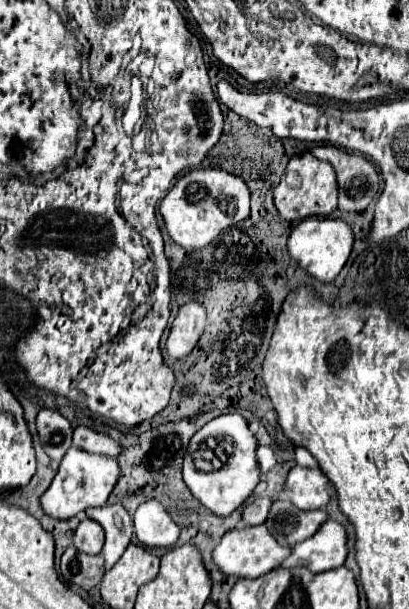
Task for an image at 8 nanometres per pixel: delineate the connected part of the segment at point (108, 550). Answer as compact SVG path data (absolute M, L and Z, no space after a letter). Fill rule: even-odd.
M119 503L91 507L85 513L89 519L95 519L105 529L105 545L101 549L101 555L105 559L105 571L109 571L121 559L131 541L131 517Z

